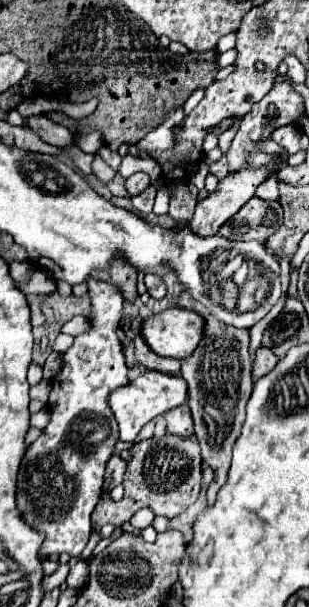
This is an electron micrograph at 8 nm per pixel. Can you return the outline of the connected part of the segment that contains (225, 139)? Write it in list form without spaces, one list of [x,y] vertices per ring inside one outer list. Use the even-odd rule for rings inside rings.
[[[234,119],[234,125],[230,127],[230,129],[226,129],[218,139],[220,139],[220,143],[218,143],[218,147],[222,149],[222,153],[226,153],[228,151],[228,147],[230,147],[230,143],[232,143],[232,139],[234,139],[234,135],[236,135],[236,131],[238,131],[238,125],[240,125],[240,119]]]

